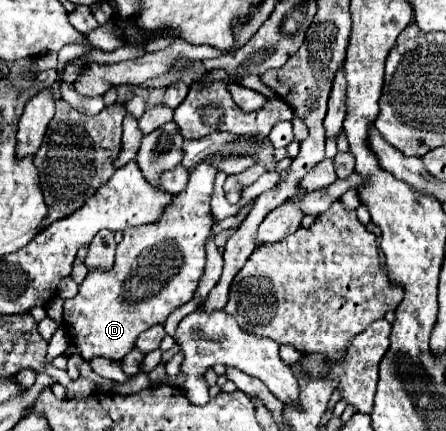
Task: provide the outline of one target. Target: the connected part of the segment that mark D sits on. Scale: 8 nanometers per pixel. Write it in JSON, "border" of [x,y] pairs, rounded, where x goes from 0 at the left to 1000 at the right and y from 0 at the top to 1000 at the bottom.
{"border":[[[462,371],[430,390],[417,441],[386,459],[386,473],[368,487],[368,501],[359,501],[350,520],[323,520],[309,529],[278,534],[278,552],[260,580],[256,617],[247,626],[197,626],[197,640],[175,668],[175,682],[166,691],[143,696],[143,761],[157,780],[157,794],[179,812],[184,831],[278,831],[300,807],[305,780],[314,780],[350,747],[372,747],[377,729],[395,710],[417,705],[430,691],[430,677],[439,673],[462,617],[457,557],[480,520],[471,501],[471,464],[480,450],[484,399],[489,394]]]}

